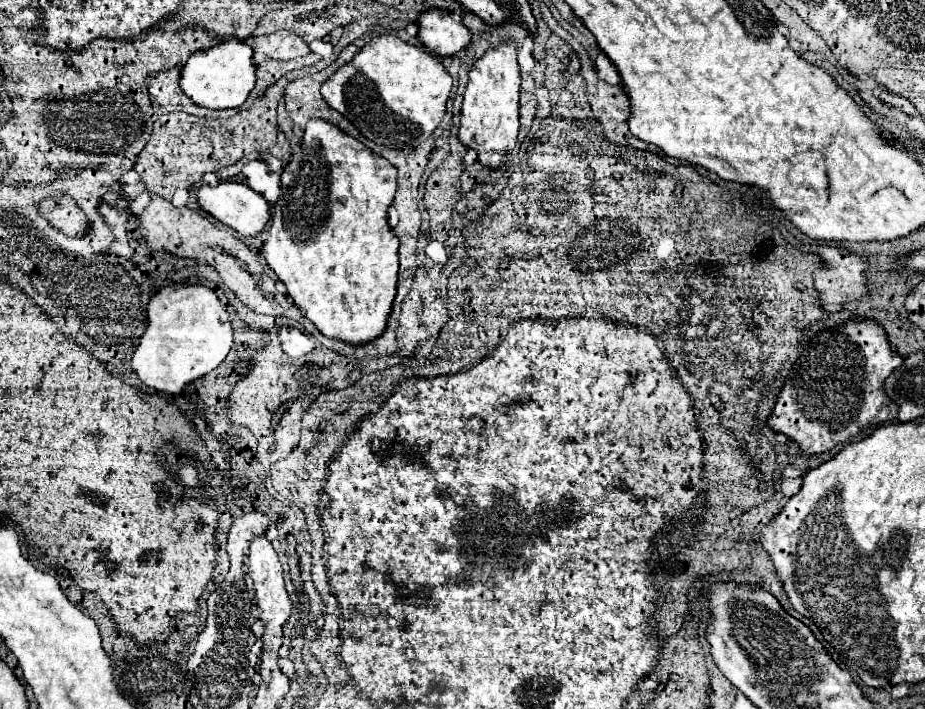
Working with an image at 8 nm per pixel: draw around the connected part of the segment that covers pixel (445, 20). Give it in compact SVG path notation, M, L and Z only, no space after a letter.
M437 7L421 11L417 17L417 27L417 39L439 57L457 55L471 39L471 33L463 23L453 21L447 11Z

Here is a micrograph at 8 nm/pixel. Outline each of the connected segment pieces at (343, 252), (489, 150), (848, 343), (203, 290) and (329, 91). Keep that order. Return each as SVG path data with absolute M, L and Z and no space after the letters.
M323 119L307 123L299 151L291 155L281 173L281 195L273 205L275 213L269 225L269 239L263 243L263 255L275 275L287 283L287 293L301 313L327 337L361 345L379 337L385 329L399 271L399 241L387 223L387 209L393 203L395 189L397 167Z
M511 39L487 49L469 71L469 83L461 107L459 139L467 147L475 149L479 155L477 159L491 169L499 169L503 155L515 147L519 131L519 89L521 77L517 65L517 43Z
M853 317L839 327L821 329L811 341L805 345L803 355L797 359L789 377L783 381L783 387L777 395L773 411L767 419L769 429L787 435L791 441L799 445L805 455L827 453L837 445L847 443L859 431L869 425L881 425L897 419L899 405L885 393L885 379L903 365L903 355L887 341L885 329L877 325L877 321L869 317Z
M183 285L179 289L175 287L163 287L147 307L149 325L143 333L135 353L133 353L133 369L139 375L139 379L161 393L181 393L187 383L193 383L195 379L203 377L205 373L213 371L229 353L233 347L233 329L227 317L227 311L219 303L215 291L203 285Z
M395 35L371 39L353 61L345 63L323 83L325 101L343 113L367 139L391 149L419 147L445 117L453 79L439 57L409 45Z

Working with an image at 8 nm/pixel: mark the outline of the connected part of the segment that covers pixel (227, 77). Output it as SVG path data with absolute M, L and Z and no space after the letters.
M237 37L217 41L209 49L201 49L189 57L181 73L181 89L191 97L193 103L211 109L239 107L245 103L249 93L255 89L257 65L253 63L253 49Z

